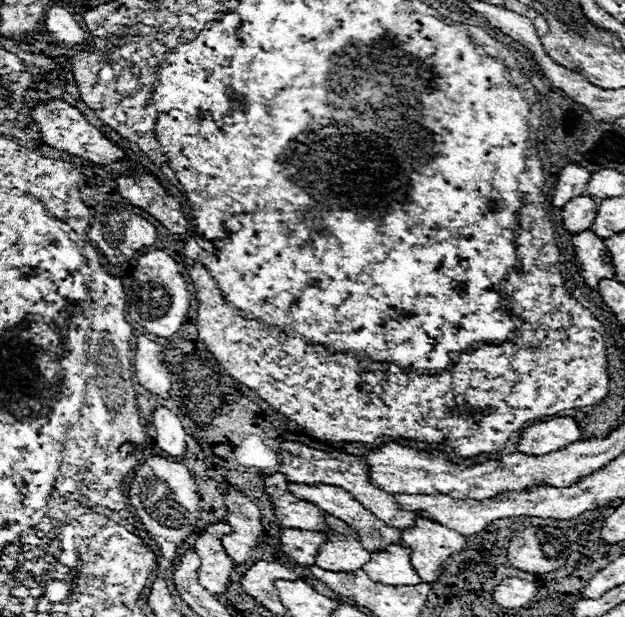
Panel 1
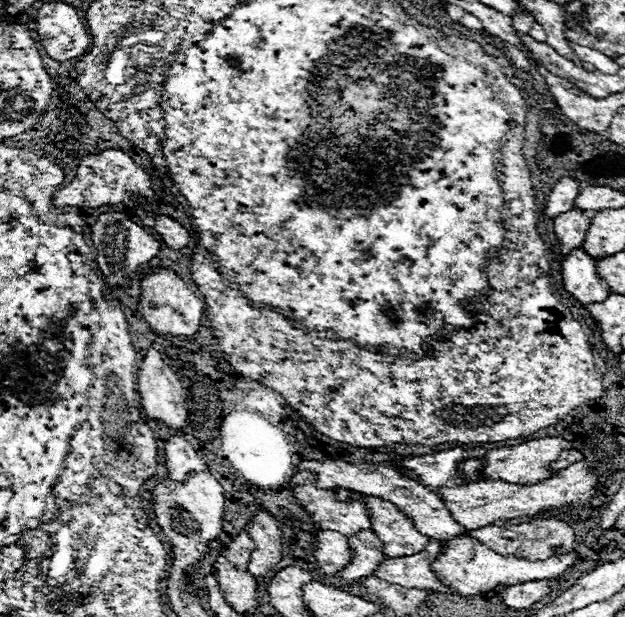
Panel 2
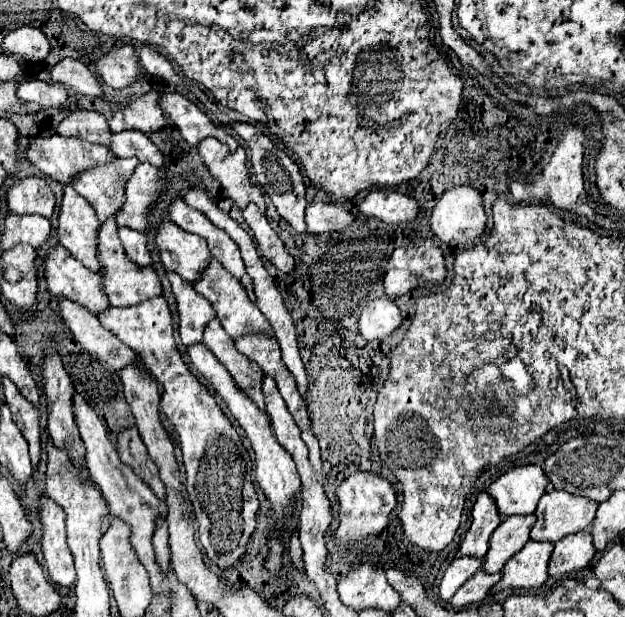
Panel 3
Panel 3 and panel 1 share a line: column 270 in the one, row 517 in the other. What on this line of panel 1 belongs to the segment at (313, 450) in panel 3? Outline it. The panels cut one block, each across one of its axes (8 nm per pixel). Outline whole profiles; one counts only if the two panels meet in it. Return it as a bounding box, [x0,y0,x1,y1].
[288,482,402,552]

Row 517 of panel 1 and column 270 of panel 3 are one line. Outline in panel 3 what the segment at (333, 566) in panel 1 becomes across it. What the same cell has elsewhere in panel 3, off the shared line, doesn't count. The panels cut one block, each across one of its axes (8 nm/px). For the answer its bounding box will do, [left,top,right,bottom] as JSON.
[194,260,272,338]

